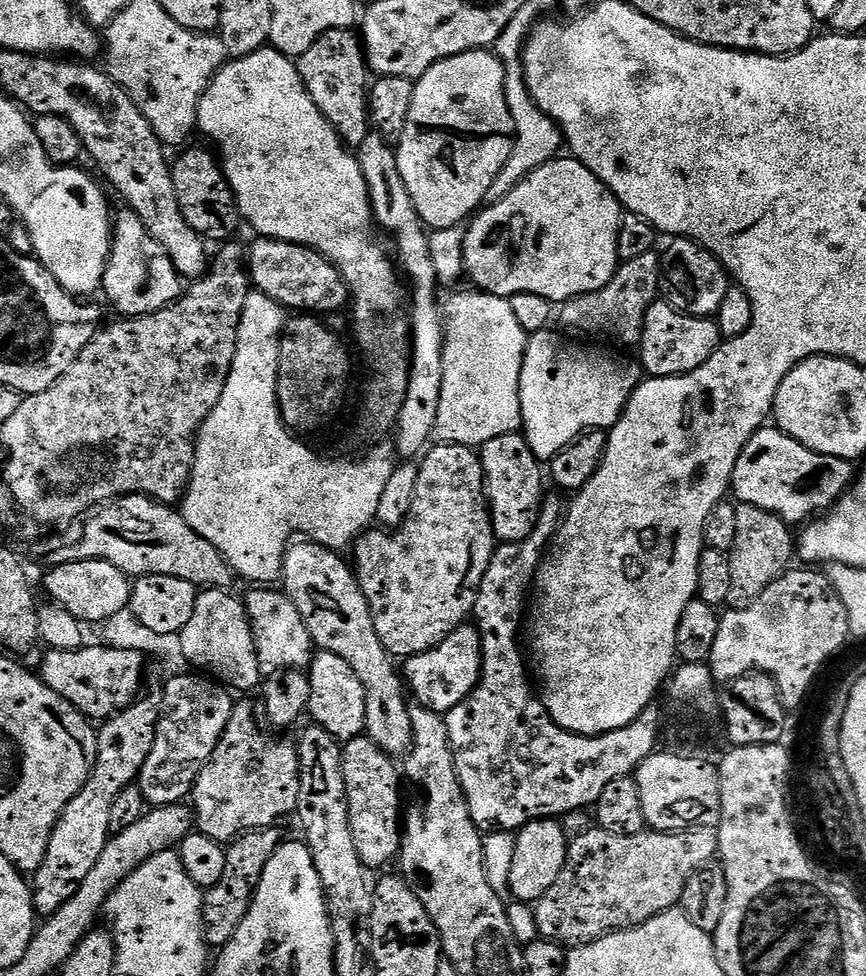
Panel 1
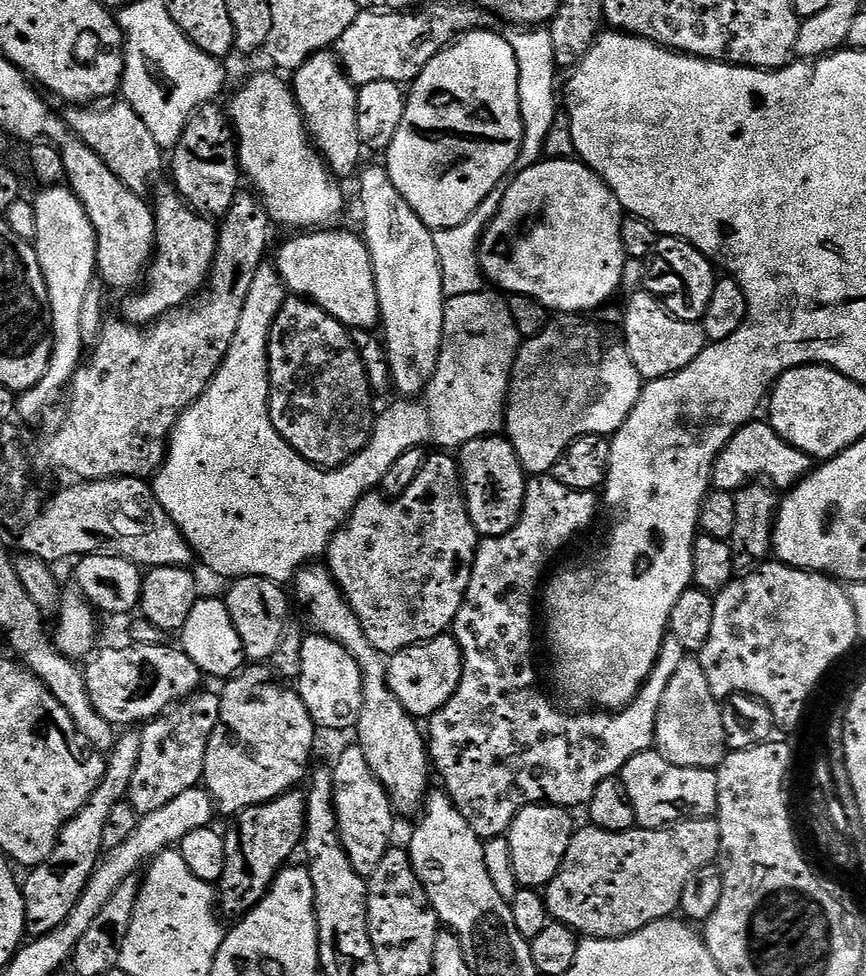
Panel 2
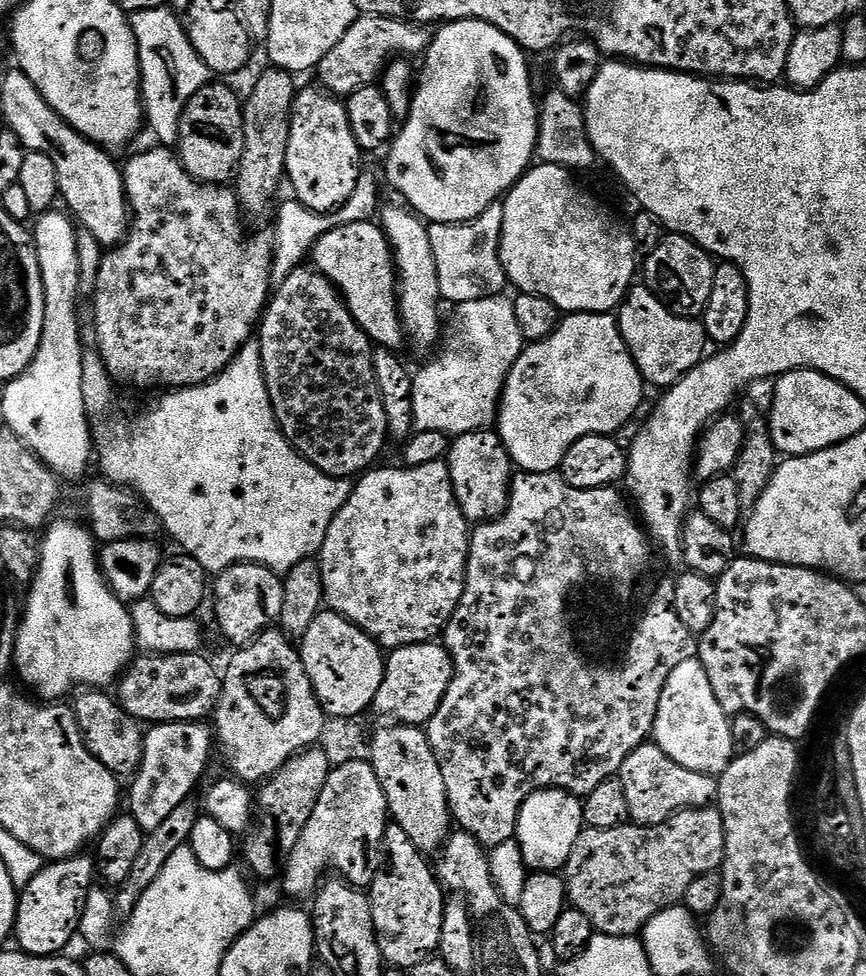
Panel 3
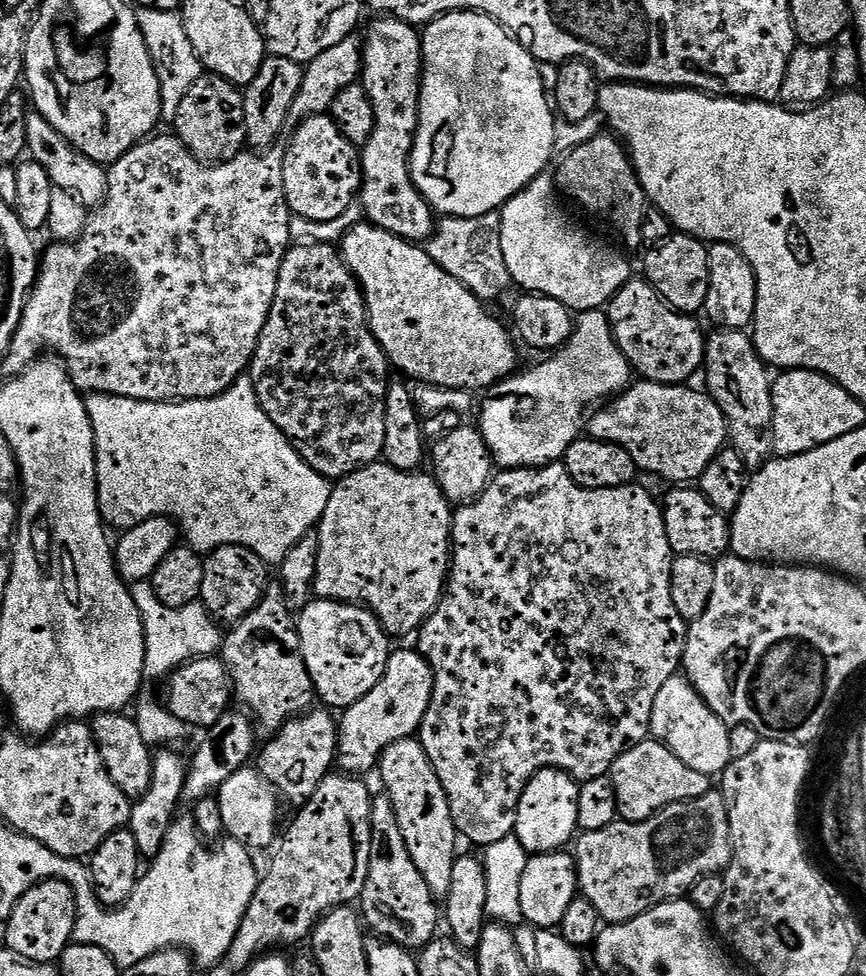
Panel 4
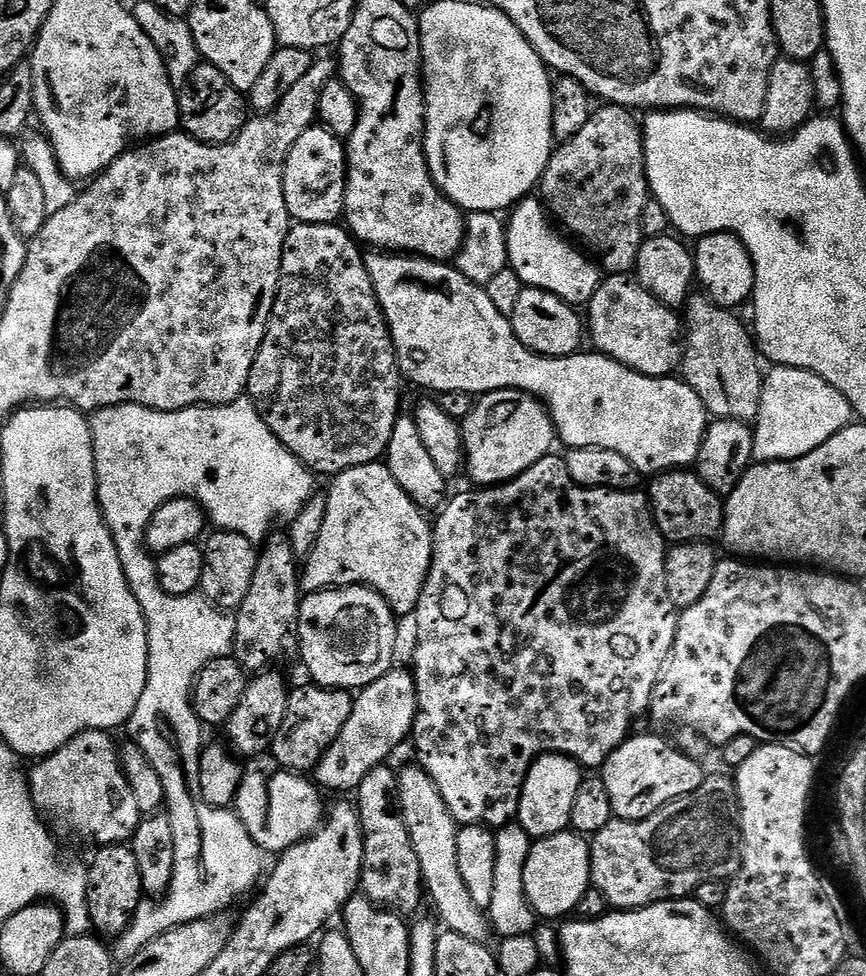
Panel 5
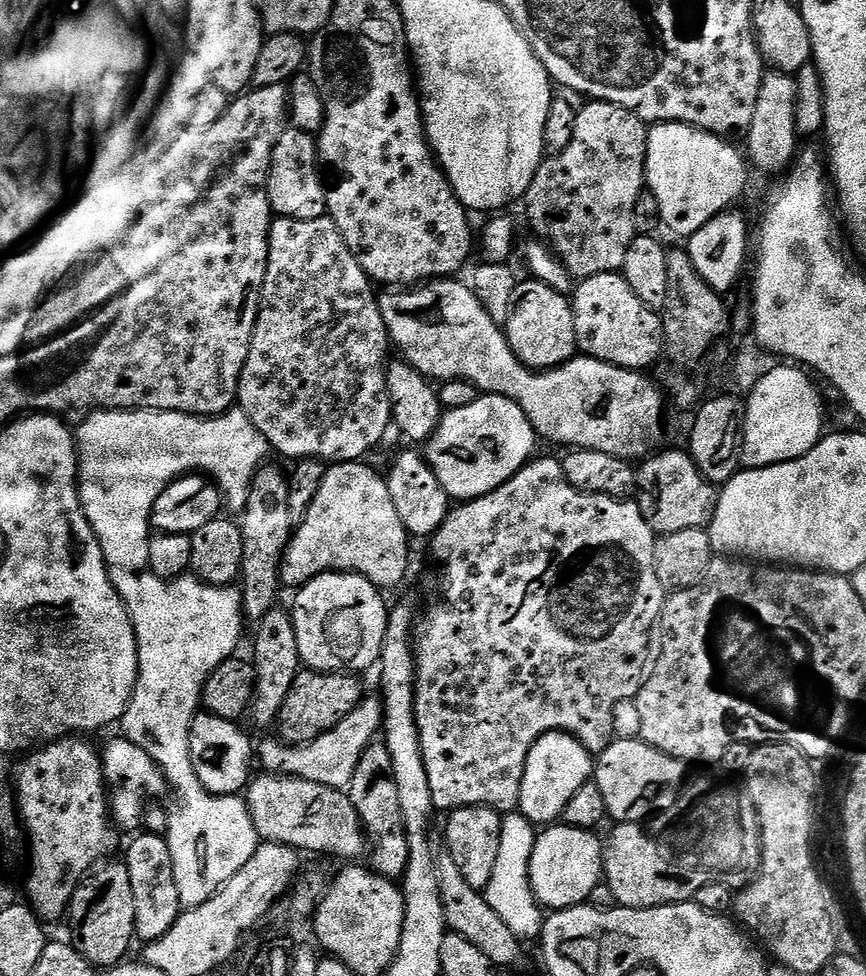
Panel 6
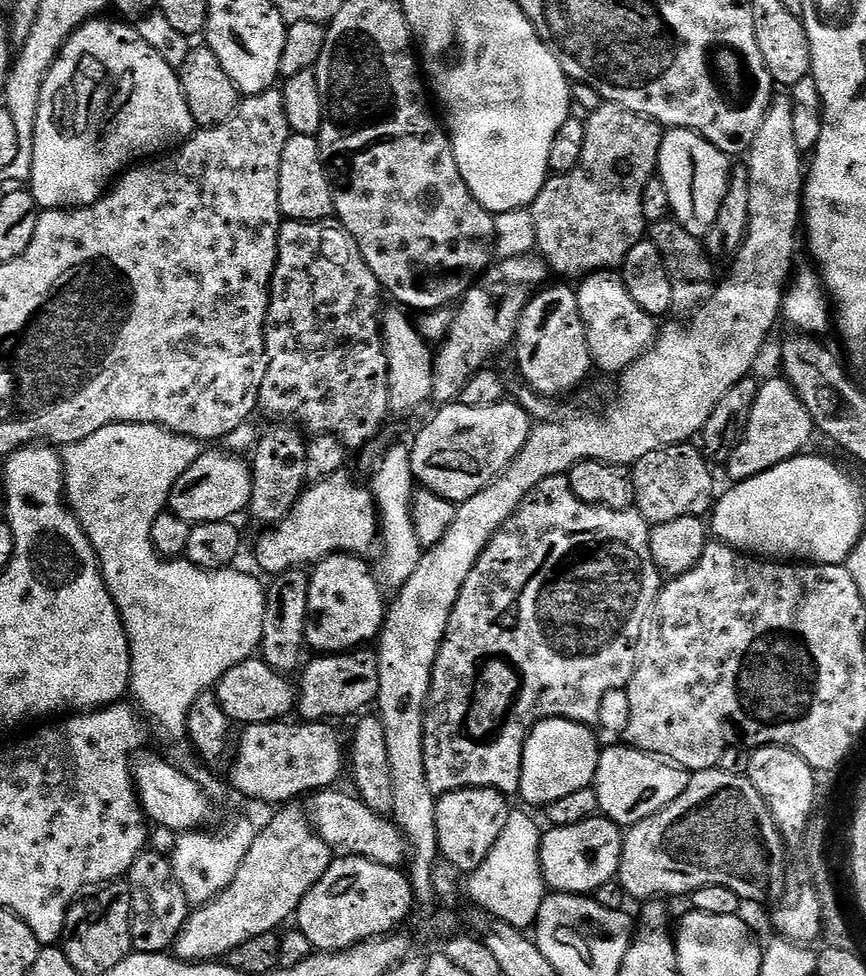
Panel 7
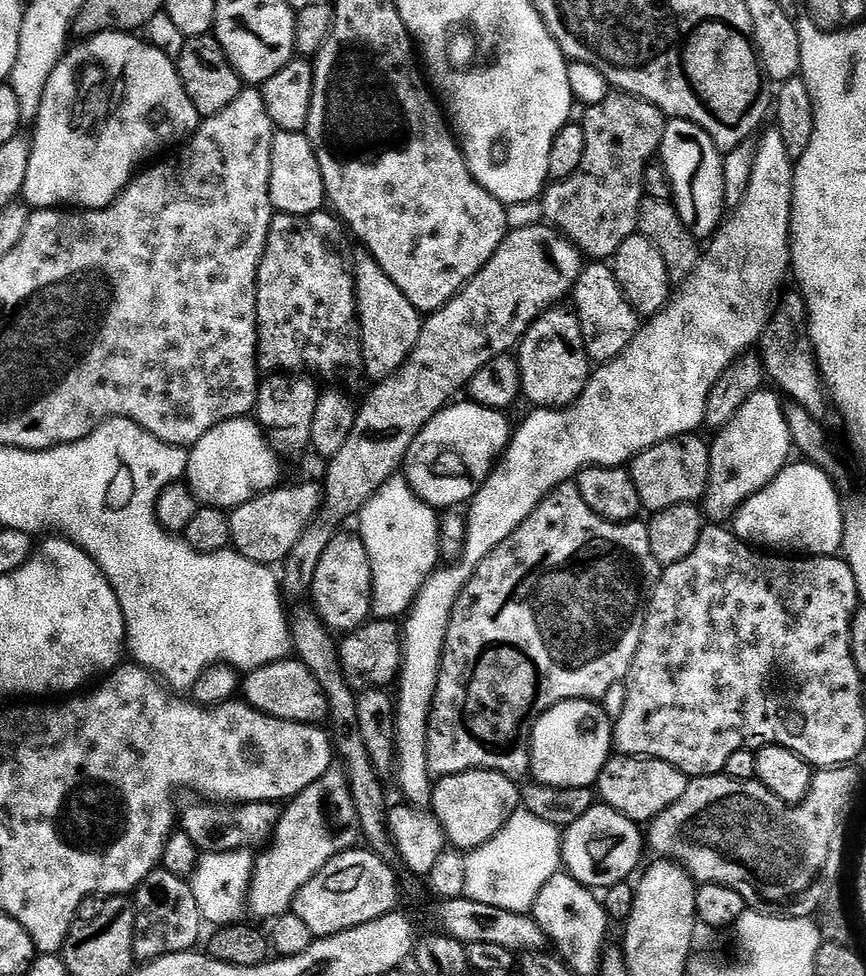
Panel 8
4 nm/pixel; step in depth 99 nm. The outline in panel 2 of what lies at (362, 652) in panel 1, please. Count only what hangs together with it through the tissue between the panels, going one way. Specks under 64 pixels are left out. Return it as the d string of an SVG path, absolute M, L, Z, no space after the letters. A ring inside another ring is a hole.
M313 562L296 573L294 581L296 596L302 603L308 604L308 620L312 623L311 631L322 636L331 636L339 640L352 657L360 663L364 674L364 701L355 731L360 732L358 746L370 762L370 770L382 782L392 800L392 807L397 817L416 818L424 811L424 802L428 798L428 772L430 776L430 757L425 733L418 725L417 717L412 716L398 702L394 690L388 685L388 660L366 638L362 622L346 602L338 582L323 563Z

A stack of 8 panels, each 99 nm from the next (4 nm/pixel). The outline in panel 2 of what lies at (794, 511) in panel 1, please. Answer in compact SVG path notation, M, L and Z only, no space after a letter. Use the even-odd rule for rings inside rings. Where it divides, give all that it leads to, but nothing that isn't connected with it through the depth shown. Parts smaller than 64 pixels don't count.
M763 423L744 424L736 431L734 438L730 438L730 442L722 450L722 454L718 456L712 467L712 488L715 491L735 494L757 478L766 478L767 483L777 489L791 490L812 471L813 457L798 450L793 444L787 444L772 429L771 423Z

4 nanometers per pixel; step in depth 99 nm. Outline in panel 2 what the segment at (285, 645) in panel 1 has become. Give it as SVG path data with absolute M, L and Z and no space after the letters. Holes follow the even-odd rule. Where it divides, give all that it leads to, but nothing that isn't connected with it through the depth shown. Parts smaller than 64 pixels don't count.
M237 576L229 584L232 585L229 586L228 596L225 595L223 601L230 610L230 622L234 622L238 638L242 638L245 657L252 662L271 661L284 633L290 627L285 589L270 578L261 576Z

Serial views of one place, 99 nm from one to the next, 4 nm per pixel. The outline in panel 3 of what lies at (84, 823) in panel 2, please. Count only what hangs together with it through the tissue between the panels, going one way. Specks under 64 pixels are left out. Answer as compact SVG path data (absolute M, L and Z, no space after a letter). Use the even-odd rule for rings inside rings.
M77 854L68 860L45 863L44 869L19 893L14 940L28 956L59 956L82 928L88 892L94 887L94 860Z

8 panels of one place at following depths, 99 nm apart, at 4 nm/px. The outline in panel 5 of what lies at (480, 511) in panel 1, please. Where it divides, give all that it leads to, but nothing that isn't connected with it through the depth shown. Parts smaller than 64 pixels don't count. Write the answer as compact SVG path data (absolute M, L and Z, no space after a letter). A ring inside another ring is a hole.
M384 462L367 464L366 466L354 466L348 468L344 472L335 473L332 485L326 489L328 501L326 502L326 518L322 521L322 530L318 534L318 540L314 542L314 548L310 550L310 554L303 561L300 573L300 590L301 593L309 592L325 592L327 588L373 588L379 596L383 596L384 601L392 607L393 613L397 617L411 617L416 610L416 603L424 589L424 582L428 577L428 570L432 565L432 524L427 520L425 509L420 508L406 494L398 482L394 480L394 475L390 472Z

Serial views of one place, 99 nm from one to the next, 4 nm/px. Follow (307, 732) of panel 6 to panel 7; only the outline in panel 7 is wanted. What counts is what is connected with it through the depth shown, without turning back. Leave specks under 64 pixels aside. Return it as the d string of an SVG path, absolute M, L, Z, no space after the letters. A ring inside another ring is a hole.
M372 650L320 654L315 657L317 660L309 659L303 665L298 679L298 716L301 721L336 722L339 716L355 717L379 701L380 658L375 651L368 651Z

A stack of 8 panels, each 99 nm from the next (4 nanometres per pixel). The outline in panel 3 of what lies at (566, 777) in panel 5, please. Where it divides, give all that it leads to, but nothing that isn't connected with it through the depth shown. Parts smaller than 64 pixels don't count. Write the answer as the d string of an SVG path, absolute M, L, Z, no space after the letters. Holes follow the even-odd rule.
M543 788L521 806L516 823L515 841L520 845L525 869L532 872L559 873L568 864L570 850L578 842L578 834L584 831L584 801L560 788Z

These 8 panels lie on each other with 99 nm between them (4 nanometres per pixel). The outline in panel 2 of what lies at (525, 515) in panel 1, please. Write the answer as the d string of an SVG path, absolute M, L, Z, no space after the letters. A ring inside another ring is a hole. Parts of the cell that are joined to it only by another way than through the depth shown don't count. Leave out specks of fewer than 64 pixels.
M507 435L479 436L466 442L464 447L459 449L458 463L460 482L464 485L464 501L476 533L483 538L501 536L514 530L522 514L530 476L525 472Z

